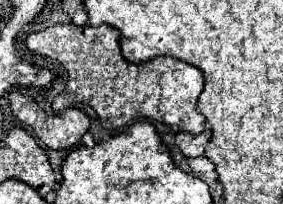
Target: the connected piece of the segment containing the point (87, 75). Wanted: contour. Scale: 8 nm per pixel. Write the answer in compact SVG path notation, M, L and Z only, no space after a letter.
M53 25L39 33L31 33L27 37L27 47L35 53L61 61L61 65L69 73L69 87L59 97L53 99L53 111L59 113L71 105L89 105L101 119L105 129L119 129L137 119L153 119L165 125L179 125L183 131L191 135L199 135L205 131L205 117L197 111L197 97L203 91L203 73L179 59L173 57L155 57L147 63L135 65L127 63L119 51L119 31L111 25L101 27L75 27L75 25Z

